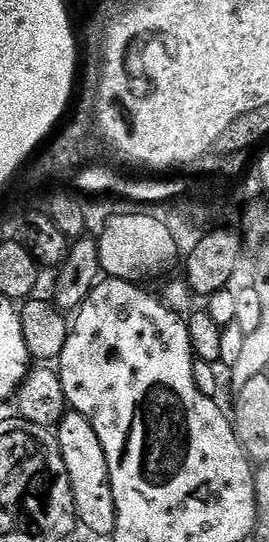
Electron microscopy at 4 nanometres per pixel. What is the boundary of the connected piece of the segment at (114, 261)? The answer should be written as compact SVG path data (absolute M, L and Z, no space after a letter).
M140 214L113 216L104 232L98 235L97 244L102 273L110 279L123 279L131 283L147 282L143 280L165 273L181 256L172 231L166 228L162 222Z

